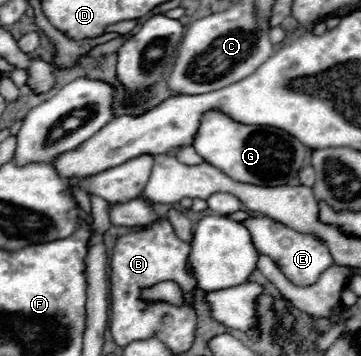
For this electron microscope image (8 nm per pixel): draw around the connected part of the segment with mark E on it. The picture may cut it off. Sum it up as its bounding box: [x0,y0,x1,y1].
[244,217,334,285]

